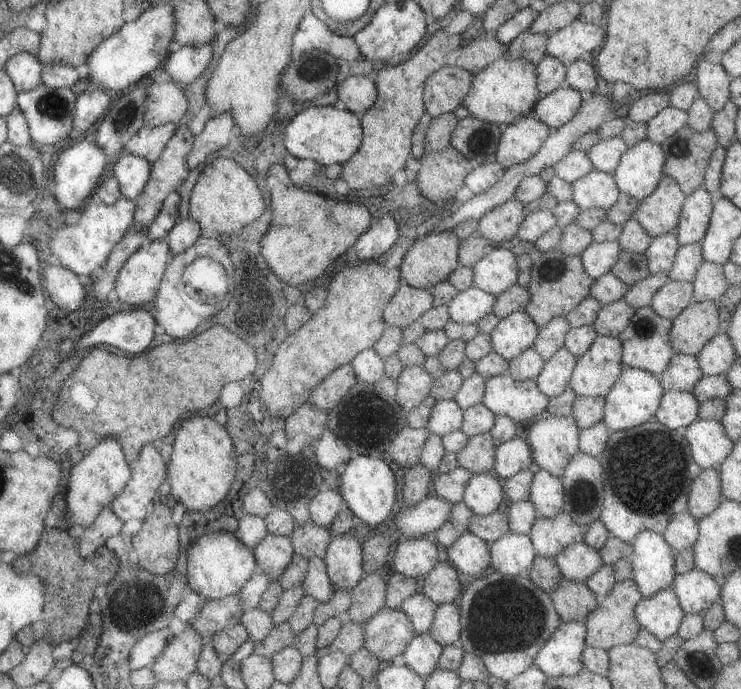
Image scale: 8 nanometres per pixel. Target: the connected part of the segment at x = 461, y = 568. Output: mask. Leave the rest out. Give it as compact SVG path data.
M468 531L457 537L440 556L457 573L462 572L474 578L484 574L490 564L487 544Z

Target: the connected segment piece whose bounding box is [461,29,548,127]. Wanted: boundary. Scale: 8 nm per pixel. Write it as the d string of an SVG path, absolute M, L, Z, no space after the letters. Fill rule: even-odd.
M529 29L518 34L509 44L503 57L494 60L489 66L472 75L469 92L462 100L462 106L465 107L468 114L474 116L477 120L488 122L489 124L498 124L504 127L521 120L524 116L531 114L533 105L541 98L540 92L536 87L536 68L538 60L545 55L544 44L548 36L541 33L532 33Z

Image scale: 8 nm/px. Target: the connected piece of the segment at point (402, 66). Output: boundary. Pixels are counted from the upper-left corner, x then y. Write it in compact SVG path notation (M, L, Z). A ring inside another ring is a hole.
M445 30L433 33L425 44L421 44L415 54L396 66L383 65L383 69L376 72L374 84L376 99L362 115L360 126L362 130L361 144L354 156L340 165L338 178L349 190L377 188L388 185L399 170L404 169L404 162L410 156L410 138L419 117L425 109L422 103L423 83L439 67L445 66L445 56L462 46L461 34L451 35Z

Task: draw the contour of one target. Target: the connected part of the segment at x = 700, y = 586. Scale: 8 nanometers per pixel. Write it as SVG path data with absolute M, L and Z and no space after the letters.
M695 568L675 575L669 588L674 592L684 614L695 614L718 602L721 588L713 578Z

